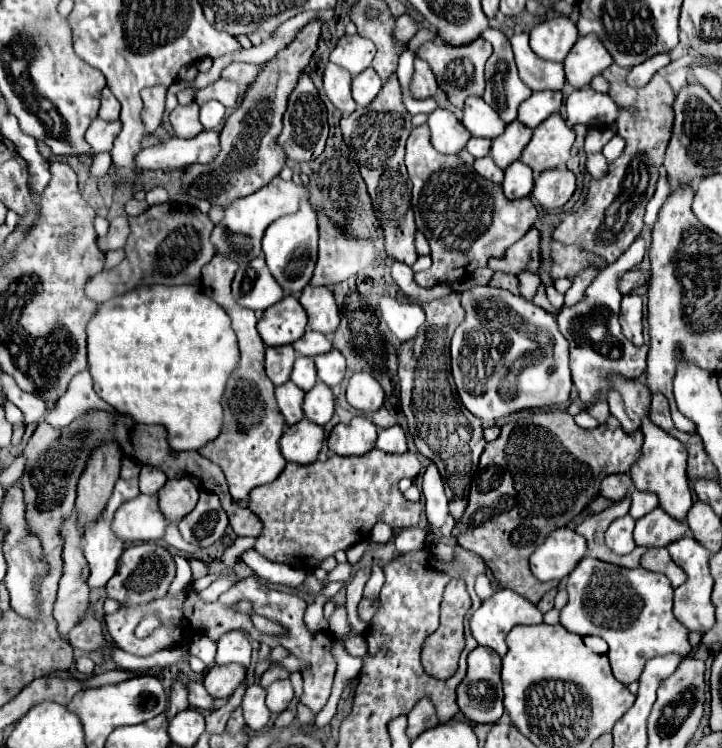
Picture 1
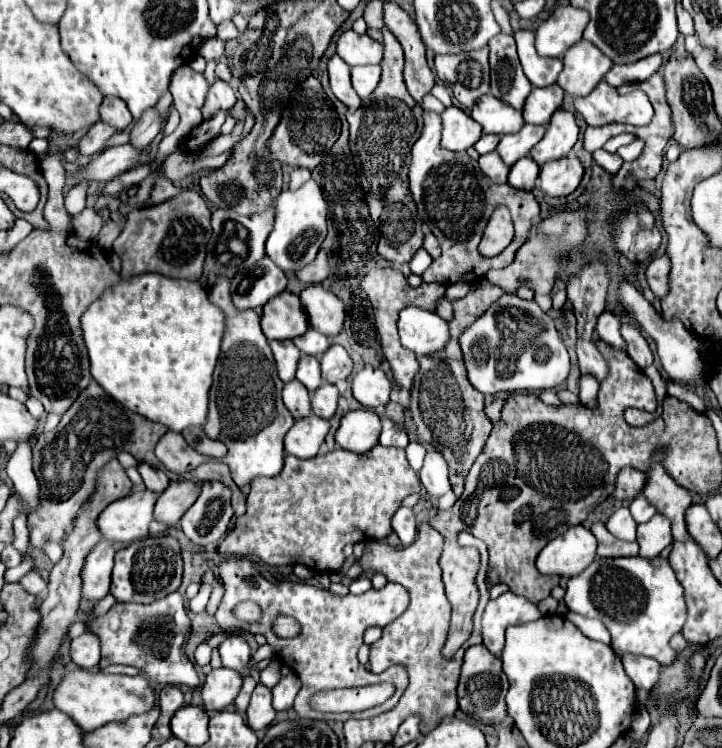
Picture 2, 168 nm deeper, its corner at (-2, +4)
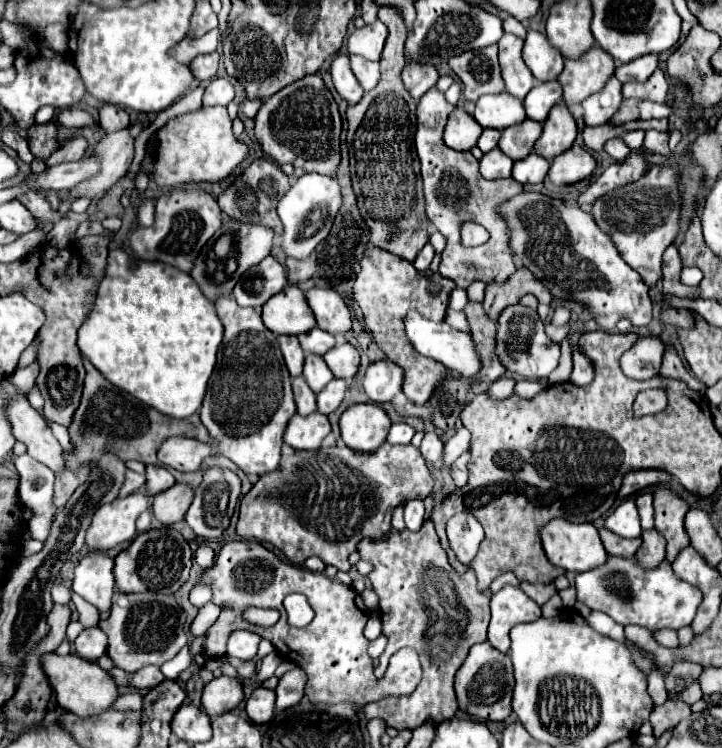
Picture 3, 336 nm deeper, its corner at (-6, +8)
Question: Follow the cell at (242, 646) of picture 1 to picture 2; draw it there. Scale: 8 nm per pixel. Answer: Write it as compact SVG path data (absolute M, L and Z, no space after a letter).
M231 635L231 637L227 637L227 639L221 643L219 653L221 653L221 659L223 659L223 665L225 665L225 667L241 671L243 677L249 675L247 661L251 659L251 649L249 649L247 641L245 641L241 635Z

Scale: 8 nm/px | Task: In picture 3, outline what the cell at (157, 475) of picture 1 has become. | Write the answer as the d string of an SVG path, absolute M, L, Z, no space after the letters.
M147 465L147 493L157 495L163 493L165 489L175 485L175 477L165 469L157 465Z

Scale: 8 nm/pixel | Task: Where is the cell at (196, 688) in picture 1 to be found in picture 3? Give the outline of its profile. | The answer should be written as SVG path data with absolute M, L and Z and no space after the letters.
M115 593L111 615L105 621L99 621L99 627L109 637L107 655L123 671L135 673L141 667L155 665L161 667L165 661L173 659L185 645L187 613L175 601L173 595L161 593Z

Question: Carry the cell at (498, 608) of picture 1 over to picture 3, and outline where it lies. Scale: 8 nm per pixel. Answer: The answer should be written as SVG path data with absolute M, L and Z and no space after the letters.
M505 585L491 597L491 623L487 641L501 653L507 653L511 627L535 621L537 617L541 617L541 607L519 587Z

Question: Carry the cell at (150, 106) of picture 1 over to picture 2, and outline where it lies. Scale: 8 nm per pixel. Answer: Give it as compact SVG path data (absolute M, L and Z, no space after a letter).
M155 109L145 111L135 123L133 129L129 133L129 145L133 145L137 151L145 151L147 145L153 141L153 137L157 133L161 133L163 121L159 119L159 115L155 113Z

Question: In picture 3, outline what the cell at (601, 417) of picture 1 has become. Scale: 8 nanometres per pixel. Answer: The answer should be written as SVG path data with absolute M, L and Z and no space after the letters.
M581 351L573 353L573 373L571 373L571 383L585 387L595 379L595 367L587 355Z

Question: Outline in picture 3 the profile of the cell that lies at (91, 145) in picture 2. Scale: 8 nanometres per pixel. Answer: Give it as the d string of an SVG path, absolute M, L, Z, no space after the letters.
M75 137L75 139L69 139L67 143L63 143L59 149L55 149L51 153L51 157L45 161L49 167L57 165L57 163L63 163L63 161L79 161L89 149L89 143L85 137Z

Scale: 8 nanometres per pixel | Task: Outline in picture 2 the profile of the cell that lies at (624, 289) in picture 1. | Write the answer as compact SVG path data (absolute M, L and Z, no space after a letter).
M667 255L655 257L647 267L647 283L657 297L665 297L669 293L669 271L671 261L667 259Z

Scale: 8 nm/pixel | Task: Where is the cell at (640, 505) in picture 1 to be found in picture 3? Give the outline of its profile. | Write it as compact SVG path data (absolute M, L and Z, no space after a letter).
M649 491L639 493L635 497L635 503L637 503L639 515L641 515L641 527L651 529L653 527L653 495Z

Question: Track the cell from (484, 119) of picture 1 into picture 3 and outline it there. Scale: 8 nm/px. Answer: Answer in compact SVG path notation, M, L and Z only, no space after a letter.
M501 91L497 95L481 95L473 117L481 127L505 129L521 123L525 119L525 109L517 97Z

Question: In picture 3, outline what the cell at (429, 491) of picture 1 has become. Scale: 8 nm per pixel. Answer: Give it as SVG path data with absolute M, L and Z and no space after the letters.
M425 433L421 441L421 455L429 465L437 465L443 457L443 441L437 433Z

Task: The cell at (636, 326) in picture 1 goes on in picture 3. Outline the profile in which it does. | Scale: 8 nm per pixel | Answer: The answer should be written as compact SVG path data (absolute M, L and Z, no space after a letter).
M639 337L637 343L621 357L621 369L627 377L649 379L659 373L663 343L657 337Z

